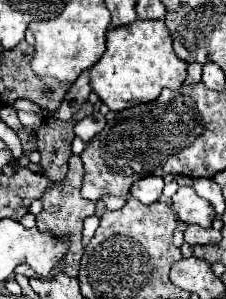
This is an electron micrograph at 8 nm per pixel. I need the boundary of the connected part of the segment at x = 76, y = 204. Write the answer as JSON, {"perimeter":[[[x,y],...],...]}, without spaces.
{"perimeter":[[[71,156],[69,158],[69,172],[65,176],[63,182],[51,186],[43,196],[41,196],[41,202],[43,202],[43,210],[37,214],[37,228],[39,230],[51,230],[51,232],[57,232],[57,236],[65,236],[65,238],[71,238],[71,250],[65,254],[65,258],[59,262],[57,270],[55,272],[63,272],[67,276],[77,276],[77,270],[79,270],[79,260],[83,256],[83,246],[81,246],[81,228],[83,228],[83,220],[91,214],[95,214],[95,204],[91,204],[89,200],[83,200],[79,196],[79,184],[81,184],[81,178],[83,178],[83,164],[81,164],[81,158],[79,156]]]}

